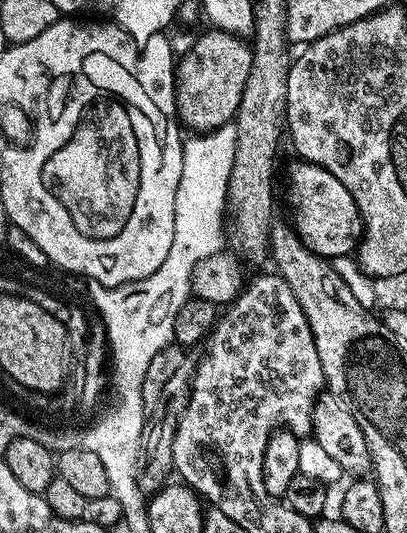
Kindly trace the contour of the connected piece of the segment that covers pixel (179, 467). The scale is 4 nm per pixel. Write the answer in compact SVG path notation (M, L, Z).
M276 272L264 274L247 283L241 290L239 298L223 311L222 317L210 331L207 339L208 351L202 354L197 364L196 373L192 377L192 388L189 392L189 400L180 413L180 421L177 424L176 434L173 436L172 465L175 473L180 473L179 478L185 485L192 487L201 499L209 507L216 507L230 516L231 514L272 514L272 510L278 506L277 499L264 493L264 473L262 472L262 456L266 452L268 437L273 430L284 427L292 431L297 438L304 440L312 434L312 413L316 407L316 400L320 397L326 386L326 379L322 372L322 360L318 360L318 348L314 348L314 336L310 332L310 324L303 314L302 306L295 299L294 292L284 278Z

